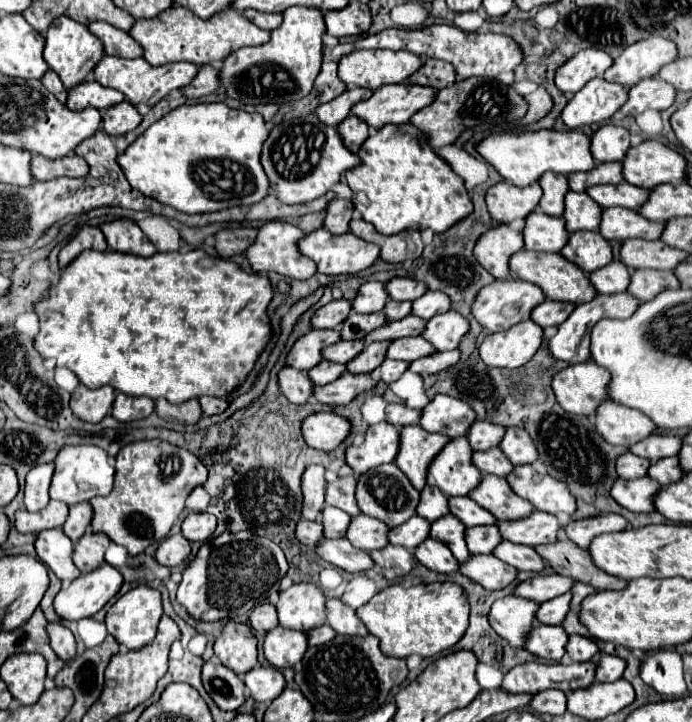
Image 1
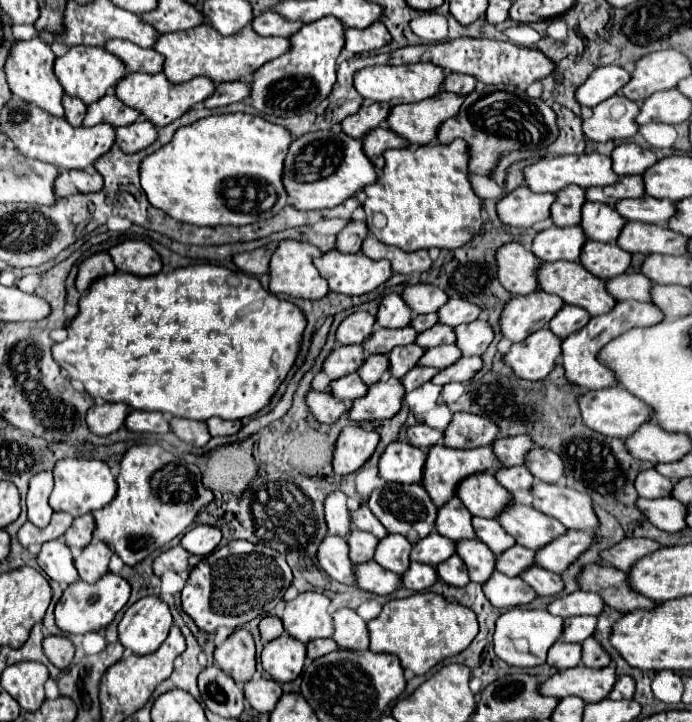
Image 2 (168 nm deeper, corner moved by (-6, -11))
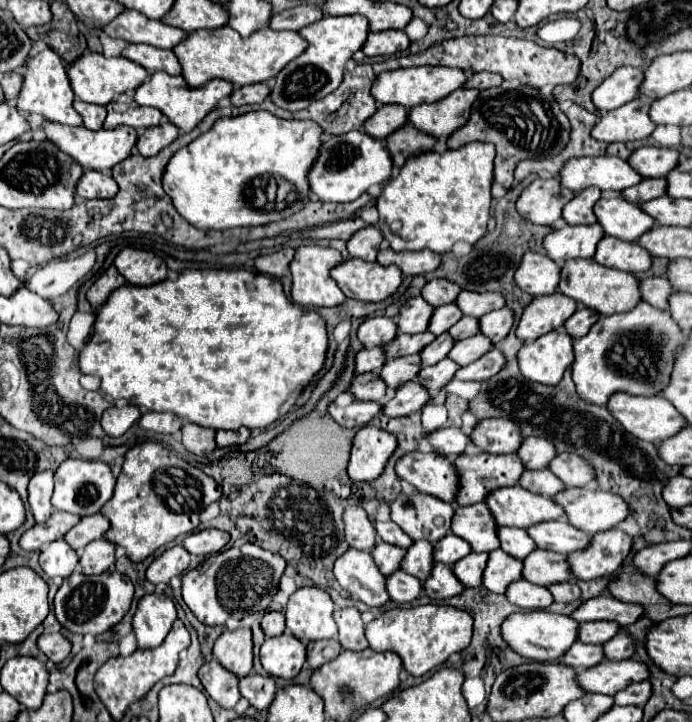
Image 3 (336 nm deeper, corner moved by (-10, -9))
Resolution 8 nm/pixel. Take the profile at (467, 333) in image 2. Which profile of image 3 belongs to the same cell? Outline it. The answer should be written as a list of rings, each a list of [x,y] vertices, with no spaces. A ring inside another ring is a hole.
[[[507,306],[499,308],[499,310],[489,312],[483,318],[479,318],[479,324],[481,324],[481,334],[485,334],[487,338],[491,338],[493,344],[497,344],[499,340],[503,340],[509,334],[509,330],[513,326],[513,312]]]

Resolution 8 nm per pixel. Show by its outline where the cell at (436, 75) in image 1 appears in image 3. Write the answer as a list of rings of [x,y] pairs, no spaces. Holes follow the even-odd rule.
[[[479,72],[473,76],[473,80],[467,82],[467,86],[475,86],[479,90],[489,90],[489,88],[495,88],[503,82],[503,78],[499,78],[499,74],[493,74],[493,72]]]

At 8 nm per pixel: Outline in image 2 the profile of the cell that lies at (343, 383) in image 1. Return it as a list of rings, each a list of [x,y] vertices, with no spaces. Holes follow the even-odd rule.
[[[387,378],[385,382],[379,380],[379,384],[371,384],[367,390],[367,396],[361,396],[359,400],[353,400],[347,418],[349,420],[383,420],[391,418],[401,408],[401,398],[405,390],[397,378]]]

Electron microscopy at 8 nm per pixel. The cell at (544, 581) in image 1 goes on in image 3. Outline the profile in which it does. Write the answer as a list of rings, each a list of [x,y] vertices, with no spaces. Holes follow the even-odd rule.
[[[603,594],[603,596],[597,596],[597,598],[583,602],[571,614],[571,618],[575,618],[581,624],[591,622],[591,620],[613,620],[619,626],[635,624],[641,616],[643,616],[643,606],[621,602],[609,594]]]

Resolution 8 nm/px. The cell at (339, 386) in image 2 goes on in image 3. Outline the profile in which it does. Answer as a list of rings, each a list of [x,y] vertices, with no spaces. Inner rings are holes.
[[[367,372],[367,374],[359,374],[353,384],[351,384],[351,394],[357,400],[381,400],[385,394],[387,386],[385,382],[379,378],[379,372]]]

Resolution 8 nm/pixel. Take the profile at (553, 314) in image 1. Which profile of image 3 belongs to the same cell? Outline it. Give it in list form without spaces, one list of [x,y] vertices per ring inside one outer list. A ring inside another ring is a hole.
[[[579,306],[577,312],[565,322],[565,330],[571,338],[577,340],[577,338],[583,338],[597,320],[599,320],[599,312],[585,308],[585,306]]]

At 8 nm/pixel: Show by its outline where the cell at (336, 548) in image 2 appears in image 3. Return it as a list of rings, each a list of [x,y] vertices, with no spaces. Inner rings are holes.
[[[349,548],[335,562],[335,578],[343,590],[357,596],[369,608],[379,608],[391,598],[387,596],[385,576],[379,574],[375,560],[369,552]]]

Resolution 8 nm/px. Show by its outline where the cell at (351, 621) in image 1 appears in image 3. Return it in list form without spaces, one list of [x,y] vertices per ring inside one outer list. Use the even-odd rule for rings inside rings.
[[[341,608],[333,614],[333,618],[339,628],[337,640],[345,650],[365,650],[369,646],[363,634],[363,620],[357,608]]]

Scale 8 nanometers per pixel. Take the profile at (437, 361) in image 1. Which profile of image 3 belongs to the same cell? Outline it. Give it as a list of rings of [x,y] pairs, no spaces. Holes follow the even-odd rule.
[[[493,348],[487,356],[479,358],[477,362],[459,368],[455,378],[457,380],[479,380],[481,382],[481,380],[487,380],[487,378],[493,378],[495,374],[499,374],[499,370],[503,370],[505,362],[507,360],[505,360],[503,352]]]

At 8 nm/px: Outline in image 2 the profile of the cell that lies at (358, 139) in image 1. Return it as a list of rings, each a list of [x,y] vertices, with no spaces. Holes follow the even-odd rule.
[[[383,126],[373,128],[371,132],[367,132],[367,136],[361,138],[361,144],[363,144],[365,156],[373,162],[377,172],[381,172],[381,168],[383,168],[383,152],[387,148],[407,146],[407,142],[403,138],[399,138],[397,134],[393,134],[389,128],[383,128]]]

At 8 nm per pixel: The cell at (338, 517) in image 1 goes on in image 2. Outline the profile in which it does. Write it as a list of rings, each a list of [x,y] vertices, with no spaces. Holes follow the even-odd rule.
[[[351,530],[347,534],[347,544],[349,544],[351,562],[359,564],[359,562],[365,562],[365,560],[373,558],[373,550],[377,546],[377,538],[367,534],[367,532],[361,532],[361,530]]]

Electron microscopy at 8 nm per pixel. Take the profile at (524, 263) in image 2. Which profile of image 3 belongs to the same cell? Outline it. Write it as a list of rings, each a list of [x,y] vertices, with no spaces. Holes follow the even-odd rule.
[[[527,252],[515,272],[515,282],[531,296],[543,296],[557,290],[561,268],[545,254]]]

